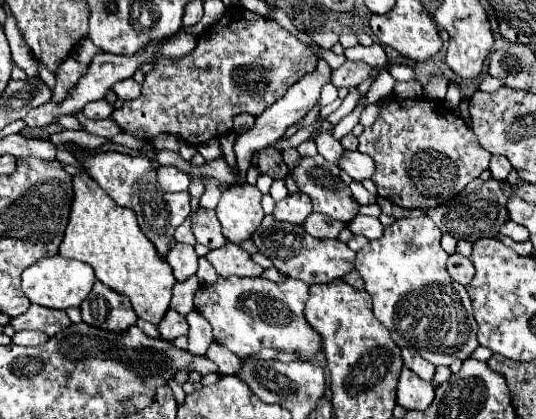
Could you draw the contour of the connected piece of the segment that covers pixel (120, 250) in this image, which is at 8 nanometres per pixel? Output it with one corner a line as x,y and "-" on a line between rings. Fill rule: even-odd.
88,174
74,176
74,202
70,210
70,222
60,244
64,258
74,258
90,264
98,280
114,292
128,296
138,318
158,324
170,308
172,288
176,284
172,270
162,260
154,244
142,234
134,210
120,208
106,196
106,192
88,178

